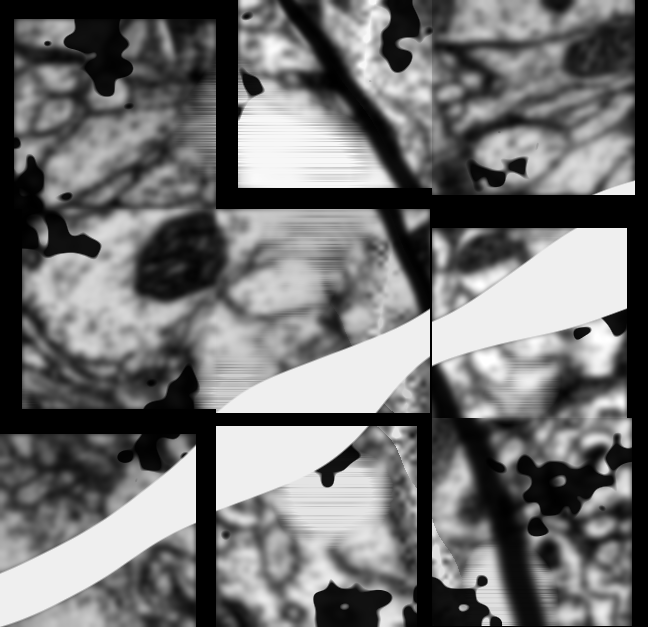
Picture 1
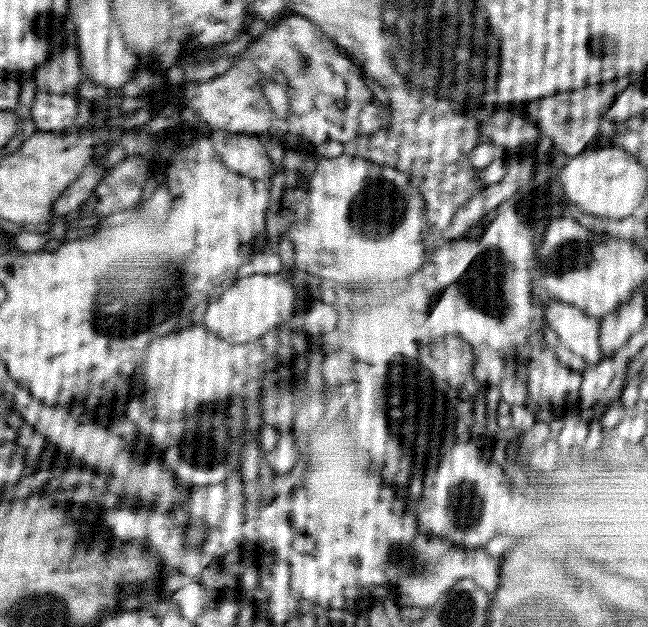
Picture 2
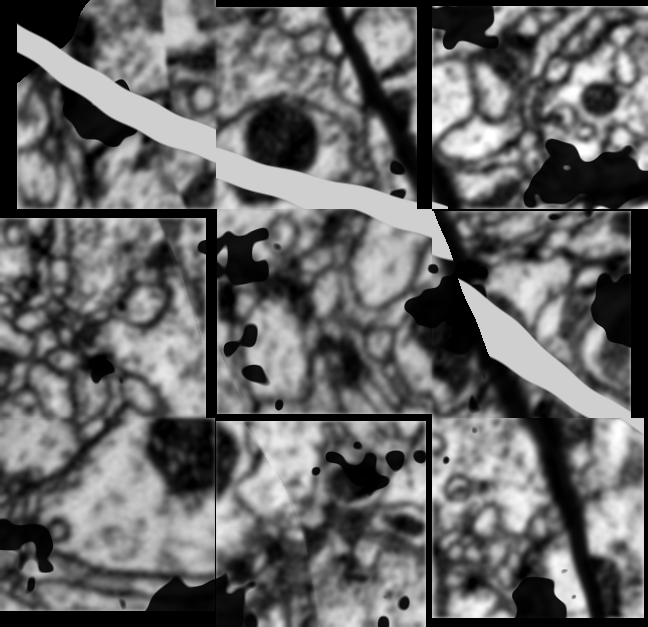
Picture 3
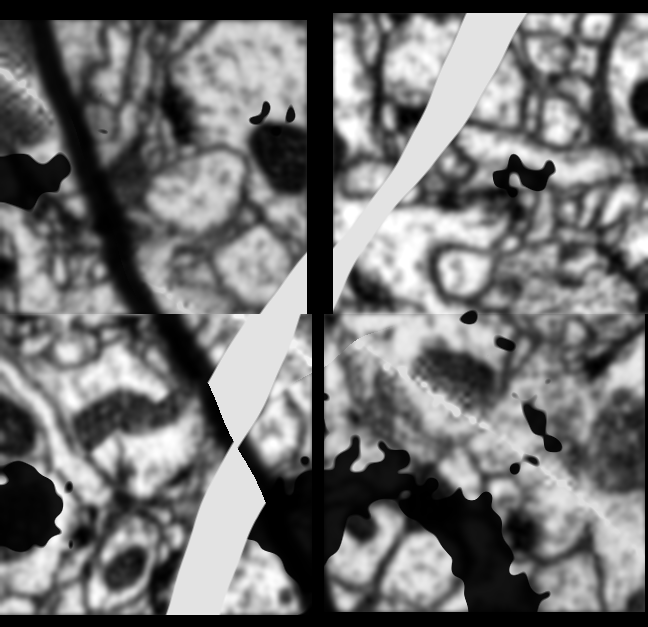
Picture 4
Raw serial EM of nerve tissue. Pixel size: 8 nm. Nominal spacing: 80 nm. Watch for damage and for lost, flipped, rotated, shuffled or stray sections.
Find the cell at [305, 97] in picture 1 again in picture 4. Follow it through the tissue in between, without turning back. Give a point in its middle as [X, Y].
[460, 273]

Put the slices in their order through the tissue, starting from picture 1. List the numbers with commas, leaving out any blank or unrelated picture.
1, 2, 3, 4

